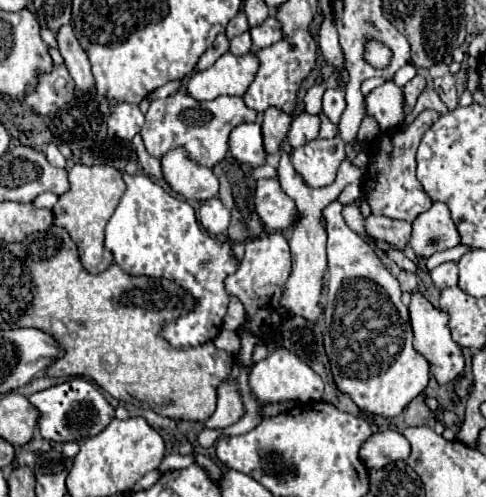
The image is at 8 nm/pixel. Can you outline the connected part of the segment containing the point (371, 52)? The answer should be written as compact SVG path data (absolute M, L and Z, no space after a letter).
M368 41L366 43L366 61L370 63L370 65L374 65L374 67L384 67L384 65L388 65L388 61L390 61L390 49L388 47L384 47L382 43L376 43L376 41Z

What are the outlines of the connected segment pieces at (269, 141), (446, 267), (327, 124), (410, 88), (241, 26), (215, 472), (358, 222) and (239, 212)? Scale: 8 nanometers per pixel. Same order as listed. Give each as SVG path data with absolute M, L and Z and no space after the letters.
M272 107L266 109L264 113L264 121L262 121L262 137L264 137L264 149L268 155L276 153L282 145L282 141L286 139L286 133L290 129L292 117L286 115L284 111Z
M442 263L438 267L434 267L432 271L432 281L438 289L444 289L444 287L456 287L458 285L458 267L456 263Z
M320 113L320 119L322 119L322 127L320 127L320 137L322 137L322 139L338 133L338 125L332 123L324 113Z
M420 73L402 87L402 91L404 91L404 115L408 115L414 109L416 99L424 89L426 89L426 77Z
M240 9L238 15L232 17L232 21L228 23L228 27L226 27L226 37L232 39L232 37L236 37L236 35L248 31L248 29L250 29L250 25L248 25L248 21L246 21L246 17L244 17L244 11Z
M196 455L196 461L194 461L196 465L200 465L206 473L208 473L208 477L212 479L212 481L220 481L220 475L222 475L222 471L220 471L220 467L214 463L214 461L210 461L208 457L204 457L204 455Z
M346 205L342 213L344 213L344 219L346 219L346 223L348 223L348 227L352 231L356 231L358 235L366 235L366 231L364 231L364 217L360 215L360 209L358 207Z
M226 155L214 165L214 173L220 179L218 199L232 211L232 223L228 237L236 241L248 241L264 231L262 221L252 209L252 197L256 181L252 179L252 167L236 163L232 155Z

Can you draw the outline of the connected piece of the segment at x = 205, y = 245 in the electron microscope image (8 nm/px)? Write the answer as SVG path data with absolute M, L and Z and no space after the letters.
M124 173L124 181L128 189L106 225L104 247L112 253L124 273L172 279L196 299L194 309L186 317L178 317L160 329L160 337L176 349L202 345L214 339L222 327L230 299L224 289L224 277L238 267L230 243L212 239L206 229L198 225L194 207L172 195L152 177Z

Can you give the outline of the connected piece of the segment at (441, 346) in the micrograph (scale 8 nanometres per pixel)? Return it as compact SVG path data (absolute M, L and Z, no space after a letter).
M420 293L412 295L408 309L410 309L410 325L412 325L412 333L414 333L414 349L428 361L430 373L436 377L436 381L440 385L458 379L464 369L464 355L462 355L462 349L452 341L452 335L448 329L448 315L444 311L436 309Z

